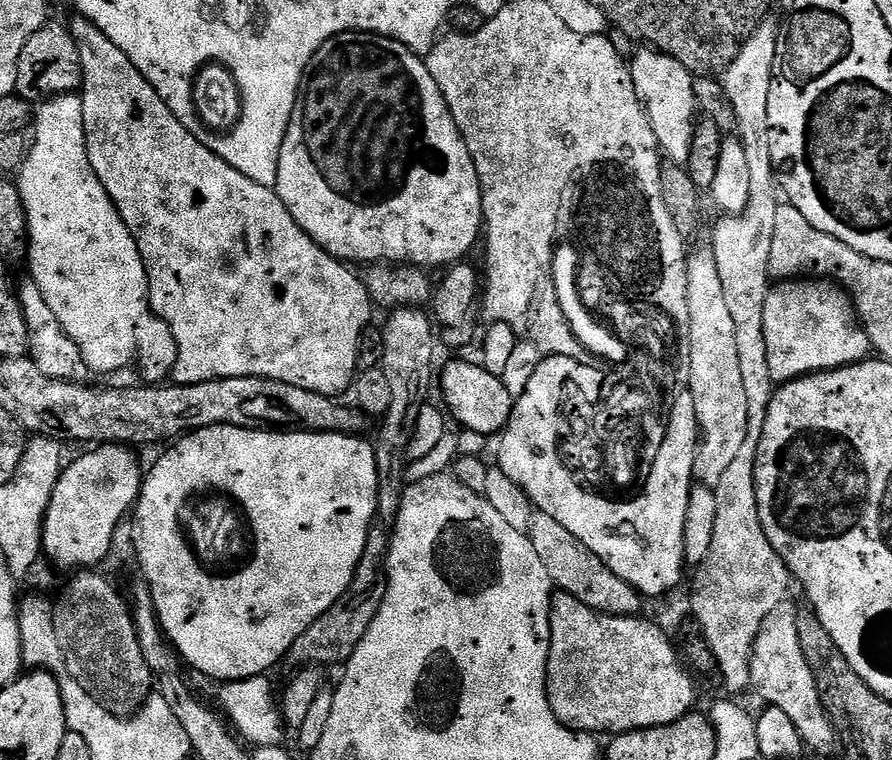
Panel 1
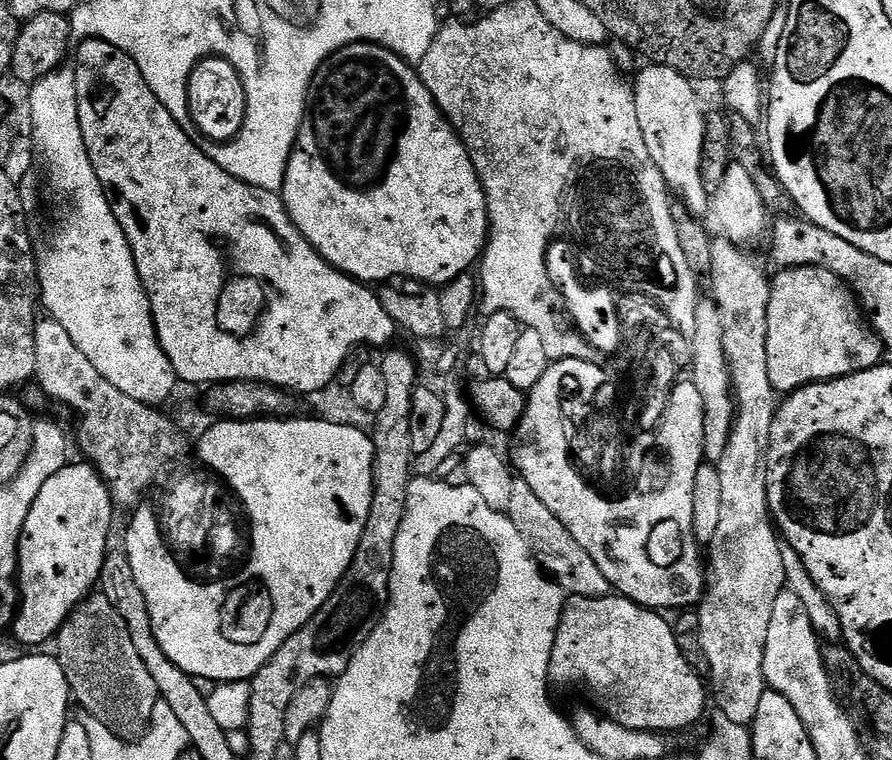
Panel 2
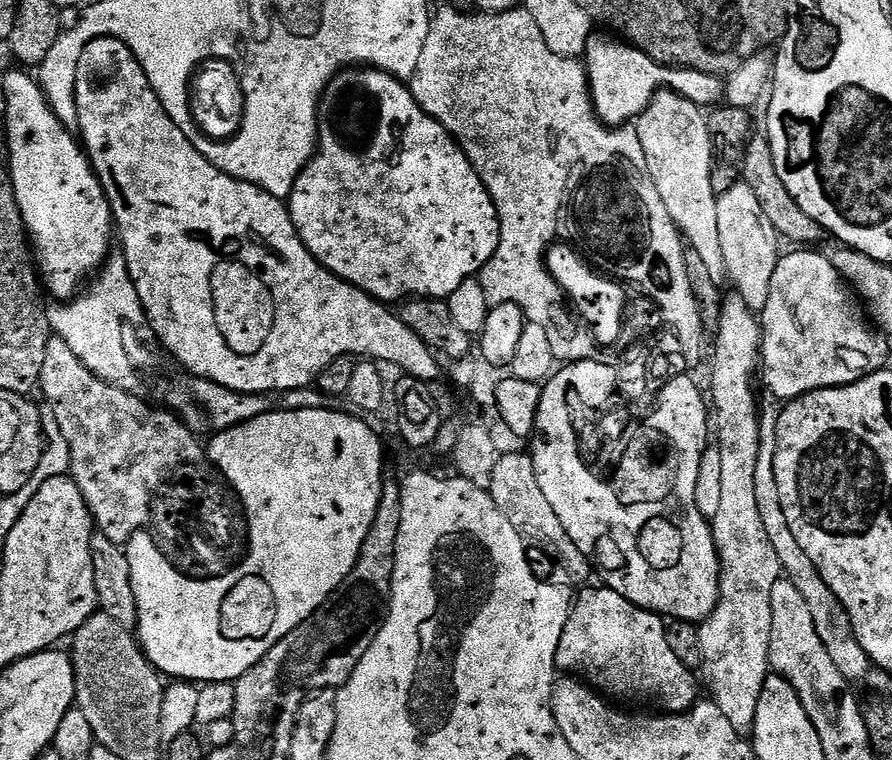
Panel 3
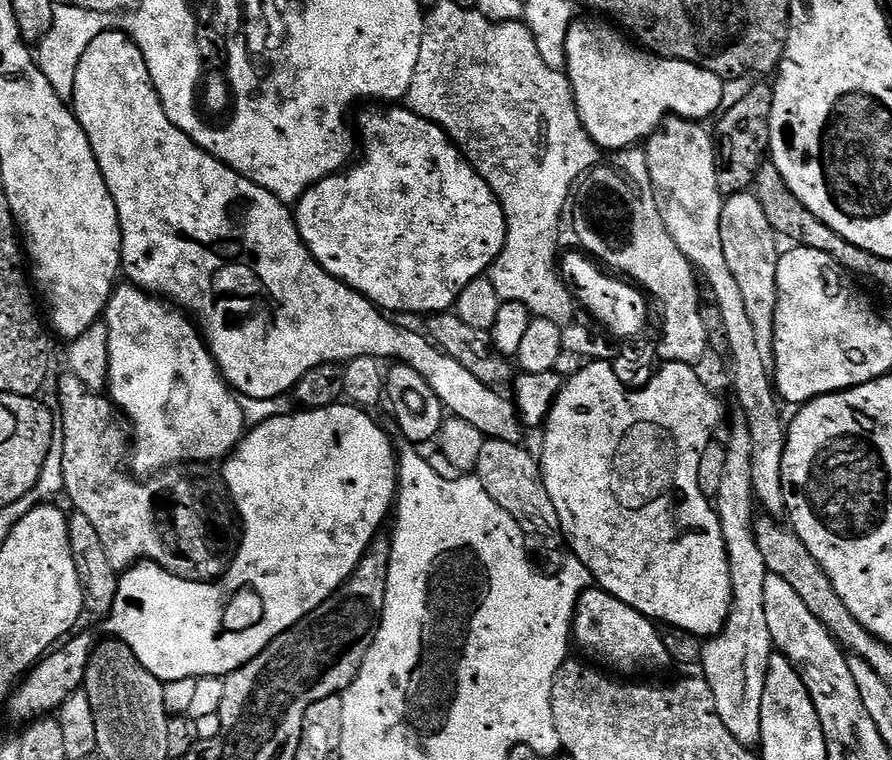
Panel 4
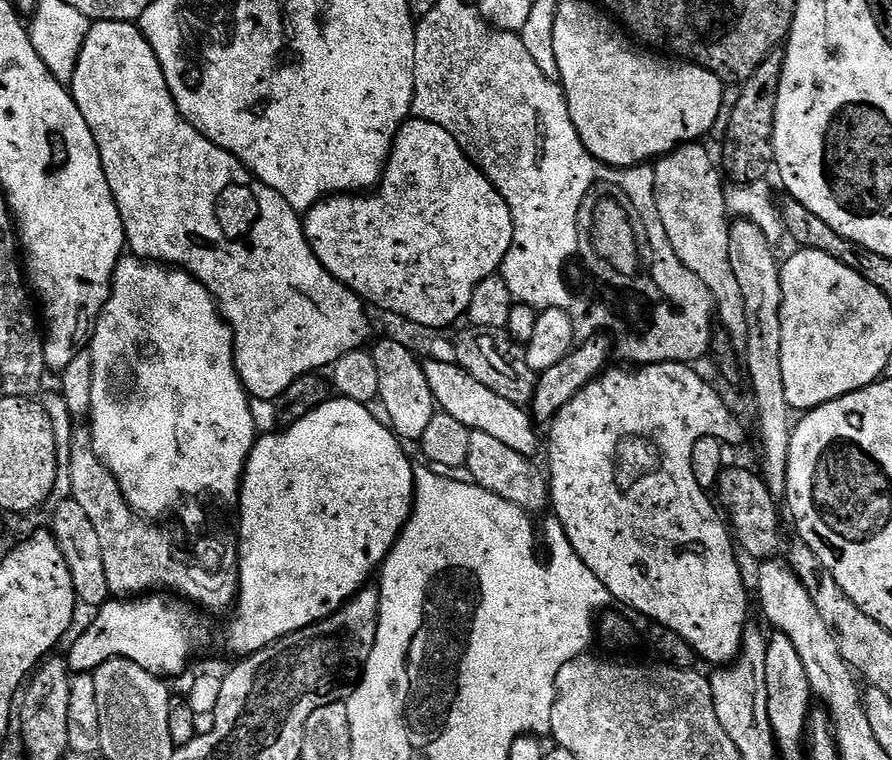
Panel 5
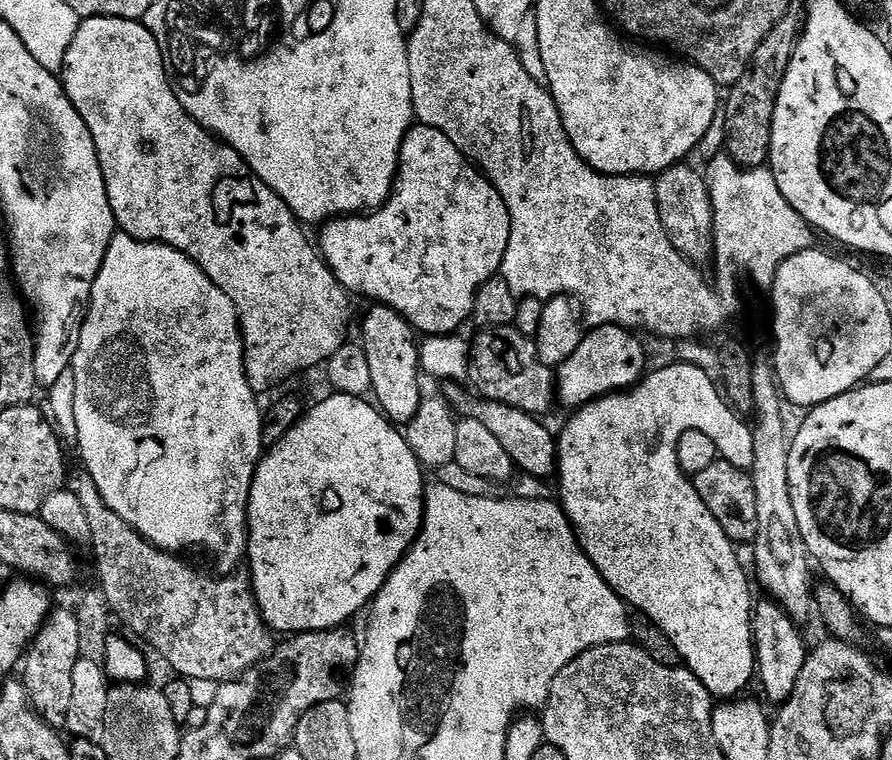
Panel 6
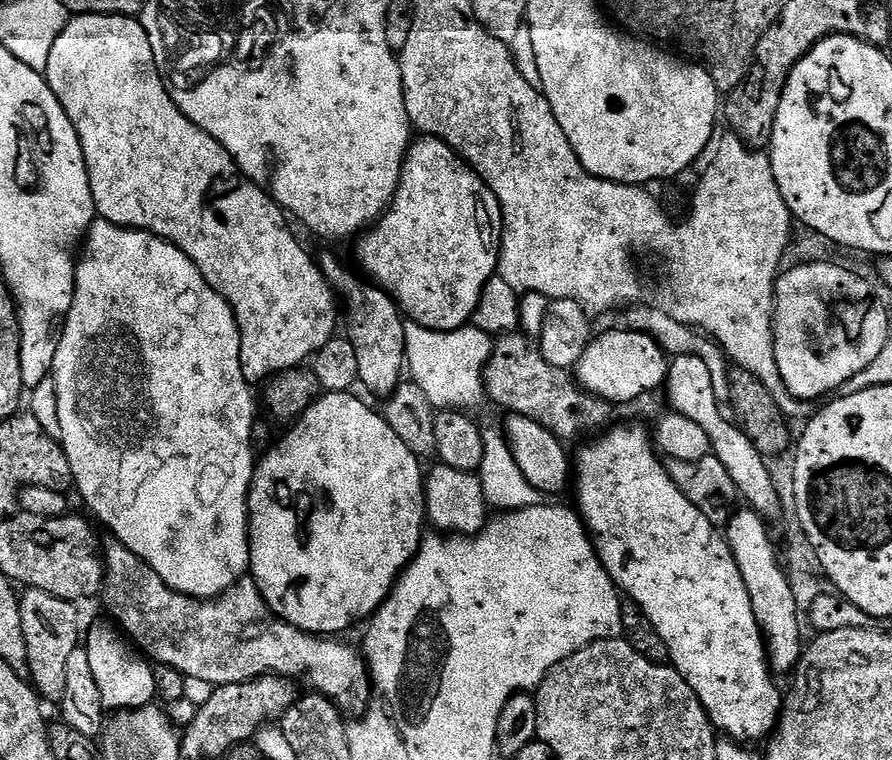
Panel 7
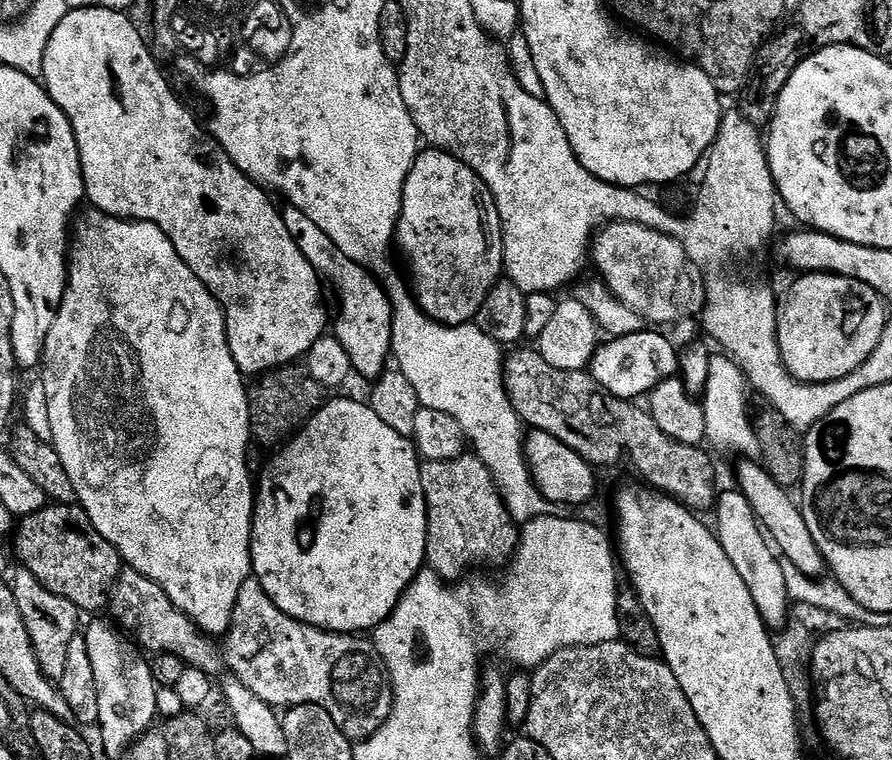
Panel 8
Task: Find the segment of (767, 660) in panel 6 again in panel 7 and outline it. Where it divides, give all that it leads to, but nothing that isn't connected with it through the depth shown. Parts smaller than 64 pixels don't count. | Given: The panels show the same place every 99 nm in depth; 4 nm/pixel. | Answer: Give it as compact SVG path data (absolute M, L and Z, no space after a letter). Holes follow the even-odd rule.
M744 506L732 513L732 518L726 525L726 539L734 554L734 562L742 574L742 582L746 582L746 594L750 594L750 606L754 610L760 634L764 637L768 663L773 673L791 673L799 665L802 655L802 615L794 602L789 574L782 567L781 558L779 560L776 557L776 548L772 545L772 536L767 527L769 525L759 511Z

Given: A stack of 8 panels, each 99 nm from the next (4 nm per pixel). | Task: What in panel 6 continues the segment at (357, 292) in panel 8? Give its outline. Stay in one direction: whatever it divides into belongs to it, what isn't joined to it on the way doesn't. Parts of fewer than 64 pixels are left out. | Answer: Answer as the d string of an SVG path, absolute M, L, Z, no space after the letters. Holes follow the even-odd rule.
M383 306L369 308L372 309L364 316L364 325L360 328L361 338L359 337L359 339L362 341L362 347L370 365L371 395L380 411L389 420L393 422L410 421L418 412L422 399L422 393L420 393L422 369L417 333L412 325L407 324L392 308Z

